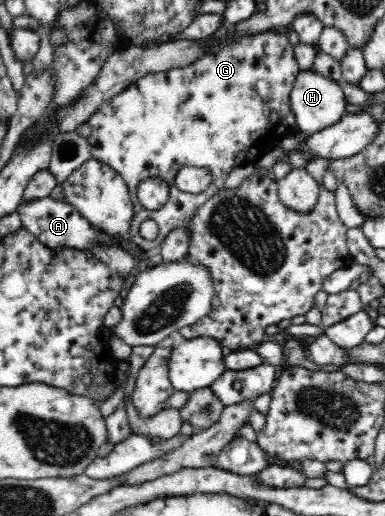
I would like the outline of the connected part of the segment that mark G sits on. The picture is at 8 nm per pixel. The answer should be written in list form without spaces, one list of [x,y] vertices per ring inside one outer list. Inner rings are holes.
[[[284,31],[267,32],[245,38],[234,46],[217,44],[216,49],[200,55],[200,59],[194,63],[144,75],[112,99],[103,101],[87,119],[91,129],[87,142],[91,155],[112,167],[128,184],[133,214],[126,237],[146,252],[157,250],[172,229],[186,224],[196,209],[222,188],[234,168],[248,163],[253,165],[261,155],[280,147],[284,136],[298,132],[290,109],[289,95],[299,73],[293,47]],[[184,167],[205,168],[211,176],[210,185],[200,194],[180,191],[175,180],[178,171]],[[149,178],[162,179],[170,187],[170,199],[166,205],[154,211],[144,209],[136,193],[140,183]],[[144,219],[154,219],[158,224],[159,232],[155,239],[145,240],[140,236],[138,229]]]

